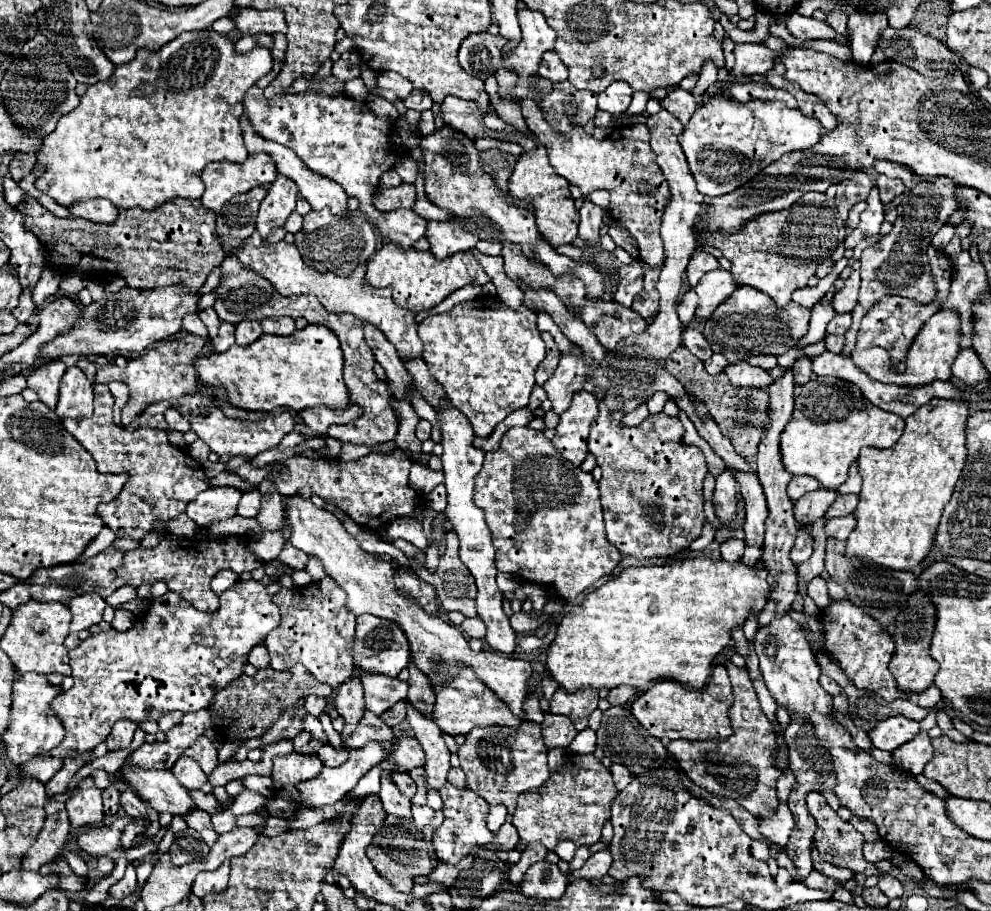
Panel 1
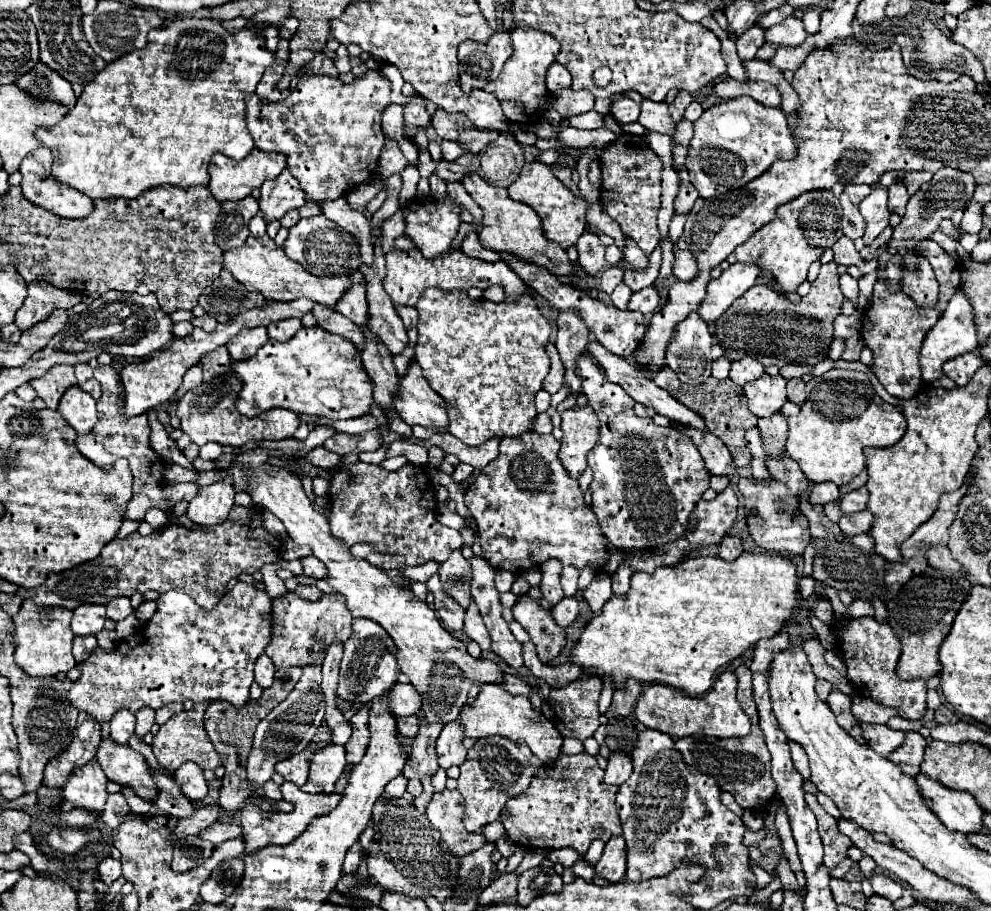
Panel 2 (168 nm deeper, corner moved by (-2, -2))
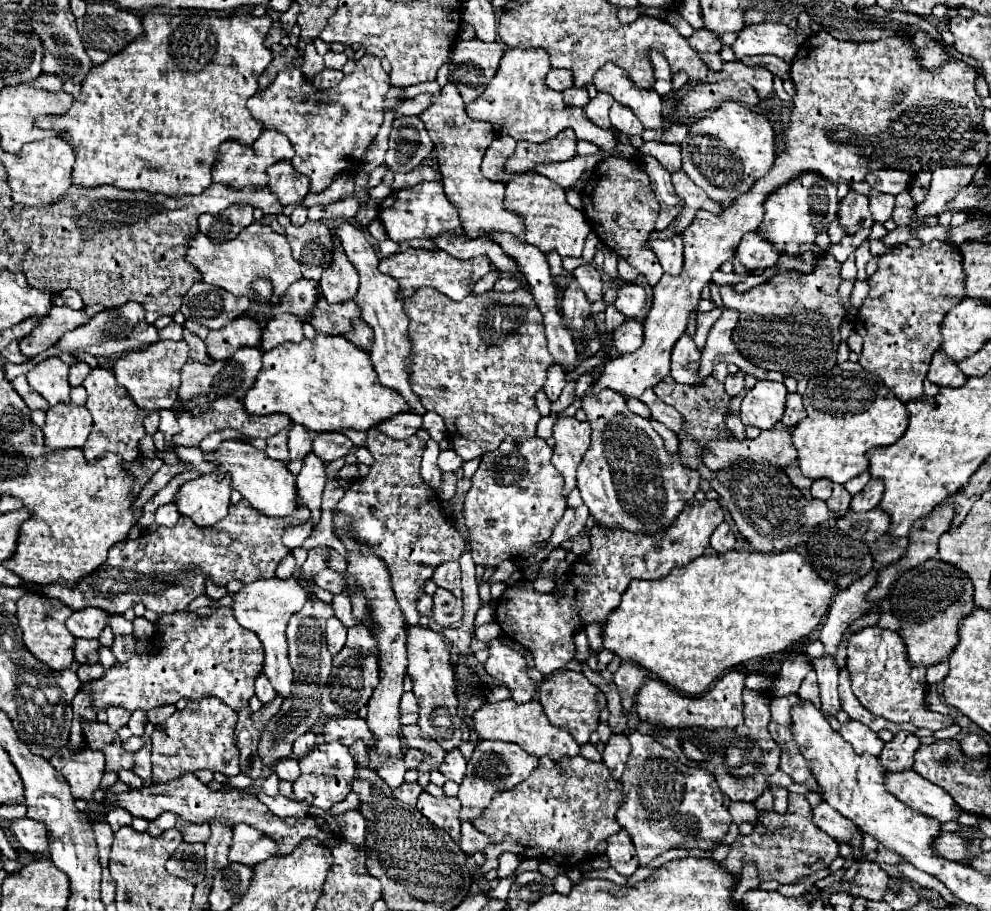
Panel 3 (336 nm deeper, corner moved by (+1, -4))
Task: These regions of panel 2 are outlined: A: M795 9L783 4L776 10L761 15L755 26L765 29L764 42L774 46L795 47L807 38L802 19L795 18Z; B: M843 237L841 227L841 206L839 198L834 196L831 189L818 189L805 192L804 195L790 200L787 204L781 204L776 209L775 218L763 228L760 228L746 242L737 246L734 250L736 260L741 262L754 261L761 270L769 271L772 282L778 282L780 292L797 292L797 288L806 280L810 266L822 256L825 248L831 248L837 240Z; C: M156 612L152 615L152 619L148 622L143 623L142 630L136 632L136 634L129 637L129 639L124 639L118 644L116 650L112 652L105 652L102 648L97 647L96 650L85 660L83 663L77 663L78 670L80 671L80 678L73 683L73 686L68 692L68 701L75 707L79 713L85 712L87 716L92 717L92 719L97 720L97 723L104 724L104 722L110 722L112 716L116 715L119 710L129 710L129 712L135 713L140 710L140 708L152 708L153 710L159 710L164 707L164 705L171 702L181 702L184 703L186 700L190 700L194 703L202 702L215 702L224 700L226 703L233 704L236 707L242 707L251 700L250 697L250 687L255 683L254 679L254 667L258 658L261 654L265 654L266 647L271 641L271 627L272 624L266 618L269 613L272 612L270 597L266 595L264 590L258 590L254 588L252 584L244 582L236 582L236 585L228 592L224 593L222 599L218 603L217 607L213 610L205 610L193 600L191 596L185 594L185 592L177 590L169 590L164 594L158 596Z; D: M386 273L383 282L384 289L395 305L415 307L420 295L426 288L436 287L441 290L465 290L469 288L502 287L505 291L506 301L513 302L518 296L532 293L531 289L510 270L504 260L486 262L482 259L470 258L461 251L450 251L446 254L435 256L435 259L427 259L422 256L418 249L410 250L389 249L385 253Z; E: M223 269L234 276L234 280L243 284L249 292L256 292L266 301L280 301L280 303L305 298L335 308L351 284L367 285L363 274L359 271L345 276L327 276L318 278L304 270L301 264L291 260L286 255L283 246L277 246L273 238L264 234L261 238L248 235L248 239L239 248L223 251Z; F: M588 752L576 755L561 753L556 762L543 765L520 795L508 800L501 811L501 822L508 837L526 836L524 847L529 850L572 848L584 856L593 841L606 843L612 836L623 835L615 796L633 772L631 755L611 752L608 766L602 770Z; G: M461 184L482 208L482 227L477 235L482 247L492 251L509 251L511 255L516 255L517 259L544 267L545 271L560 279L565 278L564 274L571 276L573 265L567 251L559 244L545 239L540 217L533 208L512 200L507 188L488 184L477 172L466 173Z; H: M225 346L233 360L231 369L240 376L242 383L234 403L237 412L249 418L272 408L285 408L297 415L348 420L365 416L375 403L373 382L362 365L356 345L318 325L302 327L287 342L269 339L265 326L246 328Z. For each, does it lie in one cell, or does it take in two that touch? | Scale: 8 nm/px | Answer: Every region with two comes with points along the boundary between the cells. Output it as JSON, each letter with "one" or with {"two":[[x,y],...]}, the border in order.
{"A":{"two":[[792,15],[788,15],[778,23],[770,25],[765,29]]},"B":"one","C":"one","D":"one","E":"one","F":{"two":[[605,770],[603,780],[606,783],[619,786]]},"G":"one","H":{"two":[[269,339],[250,357],[233,362]]}}

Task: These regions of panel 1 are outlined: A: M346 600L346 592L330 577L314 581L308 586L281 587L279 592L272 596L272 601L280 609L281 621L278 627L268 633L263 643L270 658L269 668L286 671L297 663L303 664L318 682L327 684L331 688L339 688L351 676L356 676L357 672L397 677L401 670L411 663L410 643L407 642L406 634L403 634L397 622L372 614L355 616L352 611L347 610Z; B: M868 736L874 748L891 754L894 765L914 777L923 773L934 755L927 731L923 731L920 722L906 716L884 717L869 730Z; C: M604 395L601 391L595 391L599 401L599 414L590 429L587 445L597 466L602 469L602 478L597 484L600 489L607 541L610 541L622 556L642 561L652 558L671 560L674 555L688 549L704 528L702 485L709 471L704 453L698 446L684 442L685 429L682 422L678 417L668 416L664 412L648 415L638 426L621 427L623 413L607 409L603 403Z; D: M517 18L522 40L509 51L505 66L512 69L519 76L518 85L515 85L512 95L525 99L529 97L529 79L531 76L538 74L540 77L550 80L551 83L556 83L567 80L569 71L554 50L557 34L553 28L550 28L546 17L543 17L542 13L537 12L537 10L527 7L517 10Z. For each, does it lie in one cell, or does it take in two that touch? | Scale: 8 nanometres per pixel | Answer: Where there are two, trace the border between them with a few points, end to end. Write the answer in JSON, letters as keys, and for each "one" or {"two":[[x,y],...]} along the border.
{"A":{"two":[[356,616],[354,642],[350,649],[350,655],[353,658],[356,672]]},"B":{"two":[[922,731],[905,742],[889,753]]},"C":"one","D":{"two":[[553,49],[548,50],[540,58],[536,70],[537,73]]}}

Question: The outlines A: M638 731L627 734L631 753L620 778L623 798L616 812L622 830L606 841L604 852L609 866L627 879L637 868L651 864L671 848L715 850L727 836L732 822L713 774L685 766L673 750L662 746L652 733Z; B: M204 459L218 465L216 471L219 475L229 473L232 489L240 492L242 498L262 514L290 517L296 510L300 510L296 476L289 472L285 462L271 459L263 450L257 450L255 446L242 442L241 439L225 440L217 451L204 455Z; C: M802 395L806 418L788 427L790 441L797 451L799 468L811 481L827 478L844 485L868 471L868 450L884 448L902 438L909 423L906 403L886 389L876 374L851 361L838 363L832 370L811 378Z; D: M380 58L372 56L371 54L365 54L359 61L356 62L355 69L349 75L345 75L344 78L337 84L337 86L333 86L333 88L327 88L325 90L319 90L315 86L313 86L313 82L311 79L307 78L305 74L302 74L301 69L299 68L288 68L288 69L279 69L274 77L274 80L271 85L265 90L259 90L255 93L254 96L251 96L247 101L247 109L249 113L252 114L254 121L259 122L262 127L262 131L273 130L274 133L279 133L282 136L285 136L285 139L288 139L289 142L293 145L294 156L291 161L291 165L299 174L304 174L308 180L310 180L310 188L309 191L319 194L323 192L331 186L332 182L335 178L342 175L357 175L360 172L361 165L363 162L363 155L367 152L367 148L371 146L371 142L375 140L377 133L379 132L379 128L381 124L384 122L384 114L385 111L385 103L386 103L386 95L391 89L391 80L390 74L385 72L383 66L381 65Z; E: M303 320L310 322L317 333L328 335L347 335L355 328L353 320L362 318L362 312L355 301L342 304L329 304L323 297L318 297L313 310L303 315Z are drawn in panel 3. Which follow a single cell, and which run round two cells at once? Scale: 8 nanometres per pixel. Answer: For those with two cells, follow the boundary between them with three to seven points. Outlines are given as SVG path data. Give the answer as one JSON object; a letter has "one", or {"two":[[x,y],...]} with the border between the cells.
{"A":{"two":[[622,829],[631,838],[639,866]]},"B":"one","C":"one","D":"one","E":"one"}

